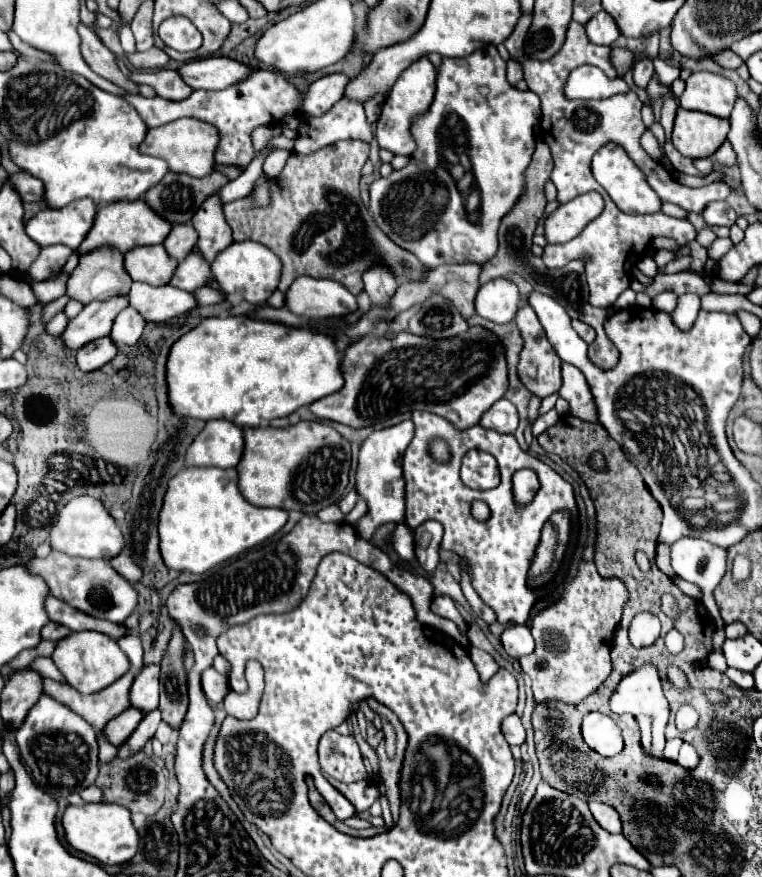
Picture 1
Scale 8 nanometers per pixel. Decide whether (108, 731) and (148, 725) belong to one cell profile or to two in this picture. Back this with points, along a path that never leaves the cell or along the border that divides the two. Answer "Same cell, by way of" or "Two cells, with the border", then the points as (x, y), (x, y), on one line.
Two cells, with the border (118, 749), (120, 745), (125, 744), (131, 737), (131, 734), (137, 729), (139, 722), (144, 718), (144, 714)

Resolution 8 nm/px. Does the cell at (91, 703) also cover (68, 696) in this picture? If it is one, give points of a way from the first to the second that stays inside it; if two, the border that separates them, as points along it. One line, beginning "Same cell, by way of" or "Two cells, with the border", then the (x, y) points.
Same cell, by way of (77, 700)

